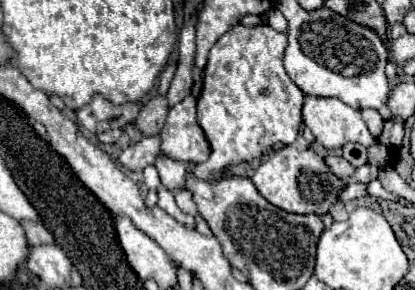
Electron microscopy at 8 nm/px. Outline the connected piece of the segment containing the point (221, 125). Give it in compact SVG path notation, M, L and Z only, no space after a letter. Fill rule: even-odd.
M268 24L262 26L234 26L226 34L218 38L218 42L212 46L208 64L204 68L204 86L202 94L198 96L198 124L202 126L210 146L212 154L208 162L194 164L196 176L200 178L212 178L222 172L222 168L228 168L232 164L244 162L244 160L254 160L260 156L264 150L270 150L274 144L290 144L296 140L300 132L300 122L302 122L302 102L304 102L304 92L288 78L284 66L282 66L282 56L284 56L284 46L288 44L286 34L280 34L272 30Z

